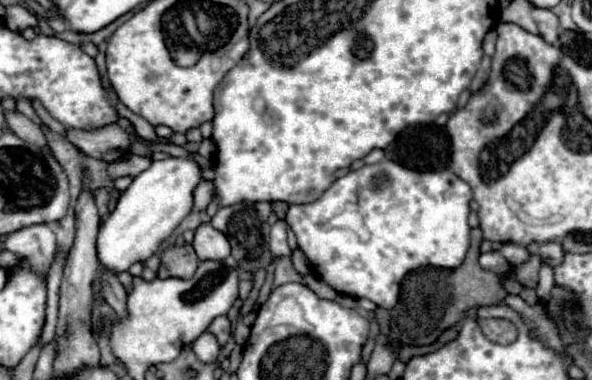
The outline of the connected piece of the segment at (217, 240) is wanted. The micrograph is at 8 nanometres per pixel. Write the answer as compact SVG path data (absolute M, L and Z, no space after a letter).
M203 224L195 230L193 248L201 262L205 262L205 260L221 262L229 256L229 242L225 240L225 234L217 232L211 224Z

